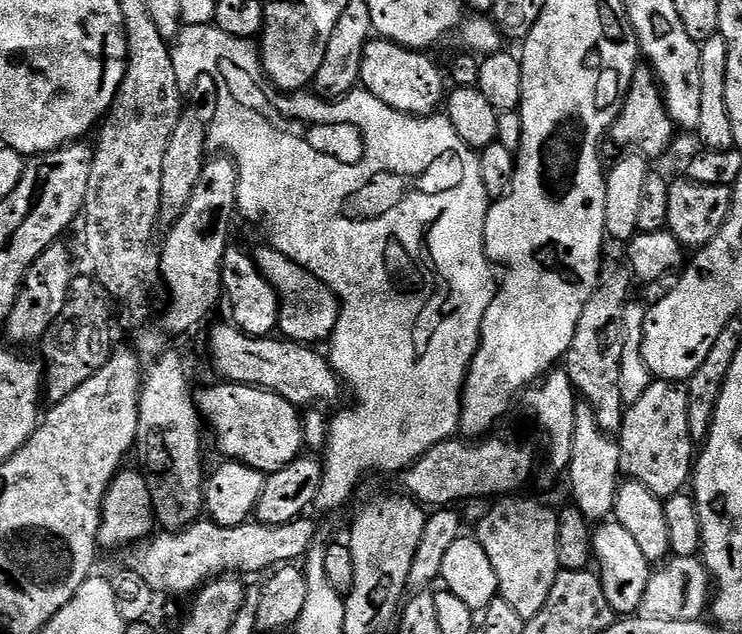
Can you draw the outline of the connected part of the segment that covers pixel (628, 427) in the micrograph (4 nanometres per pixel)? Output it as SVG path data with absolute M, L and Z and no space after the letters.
M653 379L642 398L627 405L618 443L620 470L625 477L638 481L646 486L646 490L650 490L650 494L661 498L677 496L685 491L694 467L687 387L670 380Z

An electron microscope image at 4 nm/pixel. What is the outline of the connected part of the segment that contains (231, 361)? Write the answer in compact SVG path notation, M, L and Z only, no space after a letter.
M216 324L208 336L208 352L221 381L265 388L301 410L332 404L340 396L342 381L327 355L319 356L315 347L270 336L248 336L235 324Z

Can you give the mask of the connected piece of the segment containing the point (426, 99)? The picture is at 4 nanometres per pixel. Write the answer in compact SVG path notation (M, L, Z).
M373 38L369 40L366 50L362 54L362 70L360 71L359 87L365 92L374 94L374 98L378 98L378 102L386 102L386 106L390 106L394 110L404 112L408 116L430 116L437 111L436 108L445 103L446 100L446 76L434 61L431 55L425 54L420 50L403 48L400 44L396 44L393 40L383 38Z

